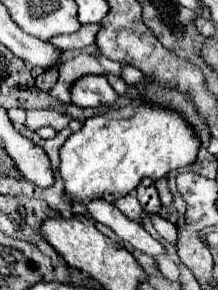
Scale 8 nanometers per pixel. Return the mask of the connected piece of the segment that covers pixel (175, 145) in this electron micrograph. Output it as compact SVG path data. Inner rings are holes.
M138 101L128 107L110 109L106 115L86 119L82 129L72 133L60 147L64 195L82 205L104 195L124 197L134 191L144 177L158 181L168 173L190 165L196 159L198 147L198 137L174 111Z

